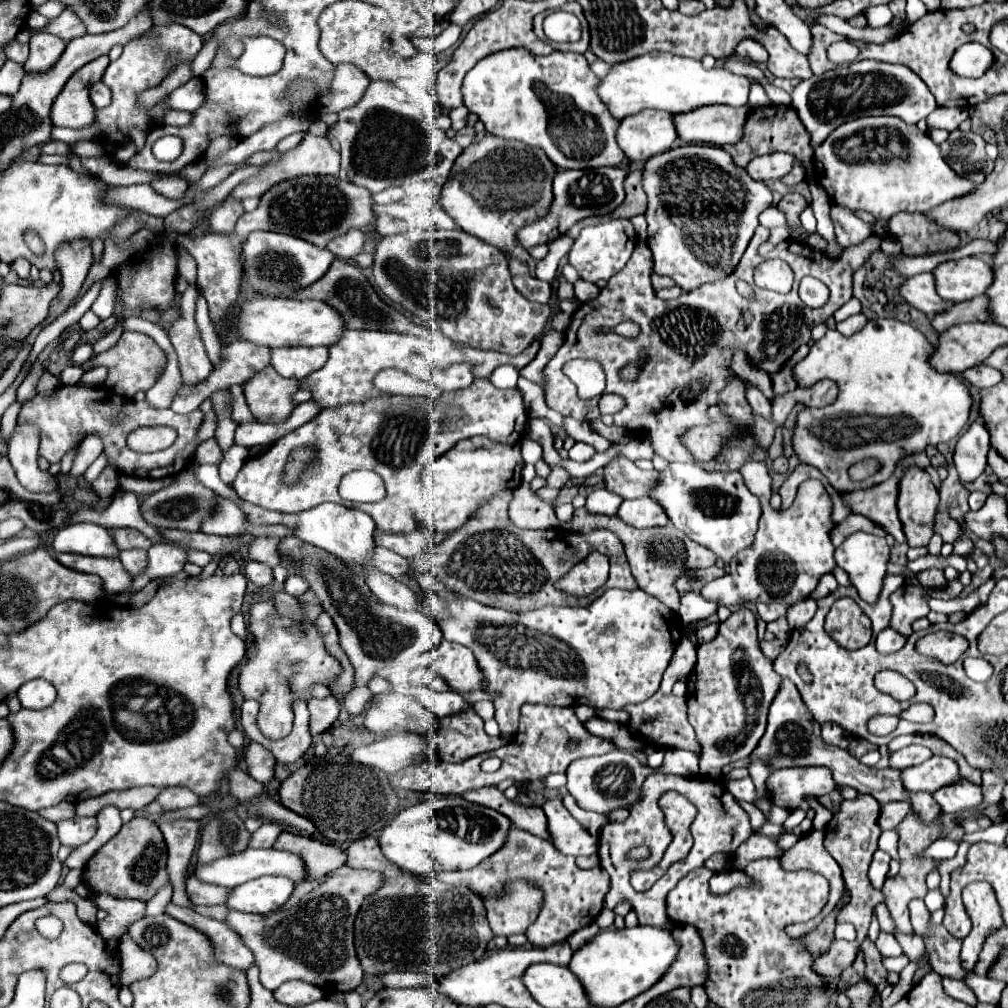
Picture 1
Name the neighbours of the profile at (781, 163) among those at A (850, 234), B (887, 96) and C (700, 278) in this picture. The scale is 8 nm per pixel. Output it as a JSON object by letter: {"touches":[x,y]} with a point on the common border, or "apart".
{"A":"apart","B":"apart","C":{"touches":[752,178]}}

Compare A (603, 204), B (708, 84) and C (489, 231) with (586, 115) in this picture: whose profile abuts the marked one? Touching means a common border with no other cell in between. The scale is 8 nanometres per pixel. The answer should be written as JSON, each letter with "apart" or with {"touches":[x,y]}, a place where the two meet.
{"A":{"touches":[591,167]},"B":{"touches":[603,103]},"C":{"touches":[525,144]}}

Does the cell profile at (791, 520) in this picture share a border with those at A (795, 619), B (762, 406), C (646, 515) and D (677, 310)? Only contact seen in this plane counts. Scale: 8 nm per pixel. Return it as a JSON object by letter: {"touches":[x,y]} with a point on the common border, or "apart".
{"A":{"touches":[798,602]},"B":"apart","C":"apart","D":{"touches":[751,460]}}

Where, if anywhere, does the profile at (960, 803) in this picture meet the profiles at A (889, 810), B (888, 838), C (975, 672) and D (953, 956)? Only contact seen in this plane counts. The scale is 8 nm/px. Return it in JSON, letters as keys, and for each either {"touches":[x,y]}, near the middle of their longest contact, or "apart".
{"A":"apart","B":"apart","C":"apart","D":"apart"}

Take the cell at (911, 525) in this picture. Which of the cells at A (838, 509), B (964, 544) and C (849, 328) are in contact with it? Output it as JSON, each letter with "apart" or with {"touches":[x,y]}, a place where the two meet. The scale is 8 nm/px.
{"A":"apart","B":"apart","C":"apart"}

